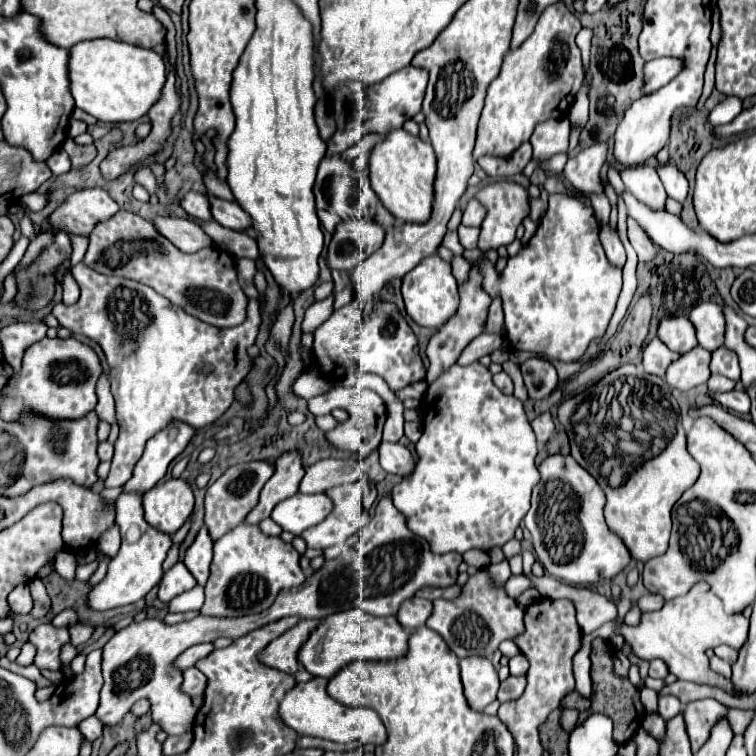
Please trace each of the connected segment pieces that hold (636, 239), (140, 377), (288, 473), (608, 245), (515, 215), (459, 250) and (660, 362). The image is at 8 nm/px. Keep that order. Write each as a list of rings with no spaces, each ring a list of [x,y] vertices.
[[[628,217],[628,239],[630,239],[632,247],[636,249],[640,261],[650,261],[654,257],[652,241],[648,239],[648,235],[644,233],[644,229],[632,217]]]
[[[84,263],[74,265],[72,275],[80,285],[80,299],[74,305],[56,303],[52,315],[58,319],[60,327],[70,329],[74,335],[84,335],[96,341],[102,347],[106,361],[112,369],[110,385],[116,401],[116,419],[120,425],[120,435],[114,445],[112,469],[104,483],[106,487],[118,487],[132,477],[134,465],[142,457],[146,441],[156,431],[166,427],[172,417],[184,419],[188,421],[188,425],[200,429],[216,421],[232,405],[234,389],[244,381],[244,377],[250,373],[254,365],[254,359],[248,355],[248,347],[256,343],[262,317],[260,317],[258,301],[250,299],[248,317],[242,325],[230,329],[218,329],[214,325],[208,325],[188,315],[184,309],[172,305],[168,299],[164,299],[144,283],[124,277],[100,275]]]
[[[298,449],[286,451],[276,459],[276,469],[274,475],[268,479],[268,483],[264,485],[262,493],[260,493],[260,503],[256,505],[256,509],[248,515],[246,523],[260,523],[262,519],[270,517],[272,509],[298,493],[300,489],[300,481],[304,477],[304,459],[300,455]]]
[[[604,225],[600,229],[600,241],[602,241],[602,247],[606,251],[606,257],[610,261],[610,265],[622,269],[624,263],[626,263],[626,251],[618,239],[618,233],[612,231],[608,225]]]
[[[492,183],[482,187],[476,193],[476,199],[488,209],[478,247],[490,249],[512,243],[518,225],[530,211],[526,189],[516,183]]]
[[[454,231],[454,233],[448,233],[448,235],[444,237],[442,245],[448,247],[456,257],[464,257],[464,247],[460,245],[460,241],[458,241],[458,233],[456,233],[456,231]]]
[[[658,337],[652,339],[646,347],[644,347],[644,355],[642,355],[642,365],[644,365],[644,371],[652,373],[652,375],[658,375],[664,379],[666,375],[666,369],[670,363],[674,363],[680,355],[676,355],[674,351],[670,351]]]

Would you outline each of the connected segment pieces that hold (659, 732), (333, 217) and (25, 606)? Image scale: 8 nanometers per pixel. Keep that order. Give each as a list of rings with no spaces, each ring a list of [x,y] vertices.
[[[658,713],[646,715],[644,721],[642,721],[642,727],[644,727],[654,739],[664,739],[664,733],[666,733],[666,721],[664,721]]]
[[[318,211],[318,217],[320,217],[320,223],[322,223],[322,227],[326,229],[326,231],[334,231],[334,227],[338,225],[338,221],[340,221],[340,217],[334,213],[334,211]]]
[[[18,585],[18,587],[10,593],[10,597],[8,597],[8,605],[10,605],[10,609],[14,609],[18,615],[28,615],[28,613],[32,611],[32,607],[34,607],[34,599],[32,599],[32,595],[30,595],[30,591],[28,591],[28,585]]]

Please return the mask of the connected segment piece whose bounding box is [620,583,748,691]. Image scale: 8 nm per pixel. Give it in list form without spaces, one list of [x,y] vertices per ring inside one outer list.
[[[698,583],[690,589],[688,595],[666,601],[662,609],[642,613],[642,621],[638,627],[622,625],[620,633],[626,641],[630,641],[636,657],[646,661],[664,659],[668,663],[670,673],[674,673],[678,679],[708,683],[724,691],[730,691],[730,681],[710,671],[708,657],[704,651],[710,648],[714,650],[722,643],[739,651],[748,639],[748,619],[744,615],[726,615],[720,599],[716,599],[716,595],[708,591],[708,585]]]

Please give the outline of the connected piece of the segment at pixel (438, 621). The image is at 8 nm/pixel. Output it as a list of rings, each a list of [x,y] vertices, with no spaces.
[[[480,569],[462,587],[460,599],[454,599],[454,601],[436,599],[434,601],[434,611],[432,611],[426,627],[440,633],[442,639],[448,643],[448,647],[460,659],[470,657],[470,655],[492,657],[492,653],[498,649],[500,641],[514,639],[514,635],[518,635],[524,629],[522,613],[524,611],[520,609],[520,605],[504,591],[504,587],[494,585],[488,569]]]

